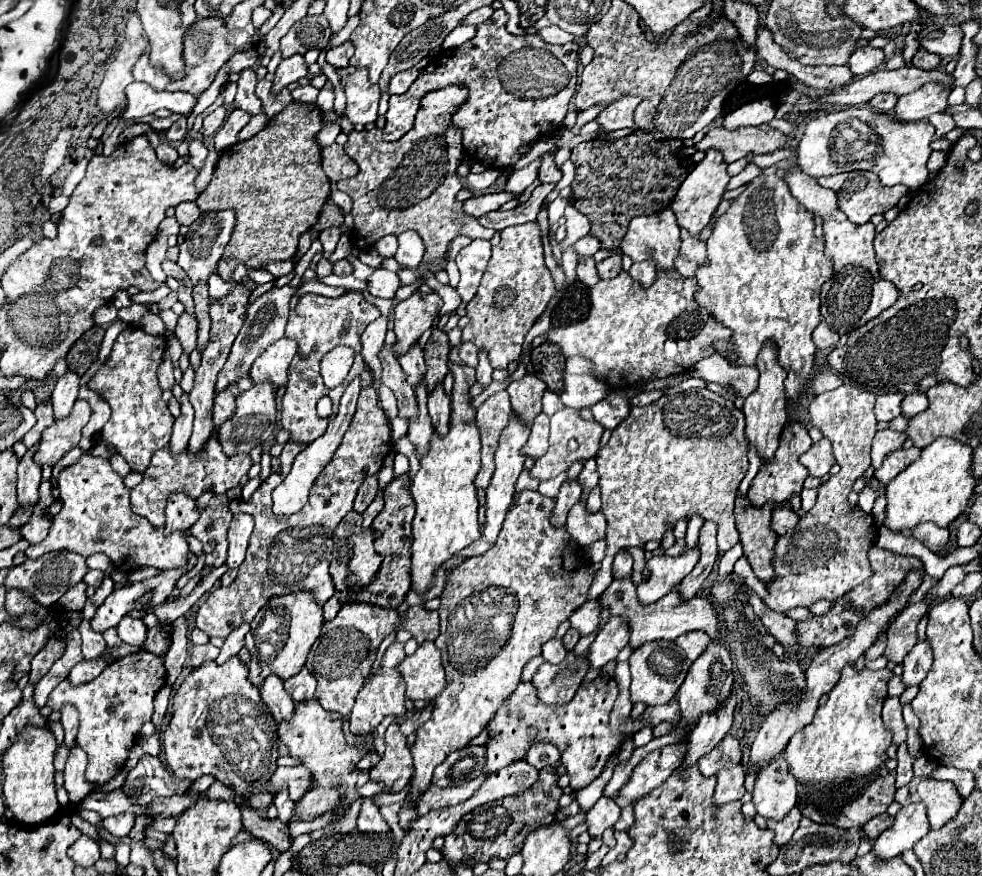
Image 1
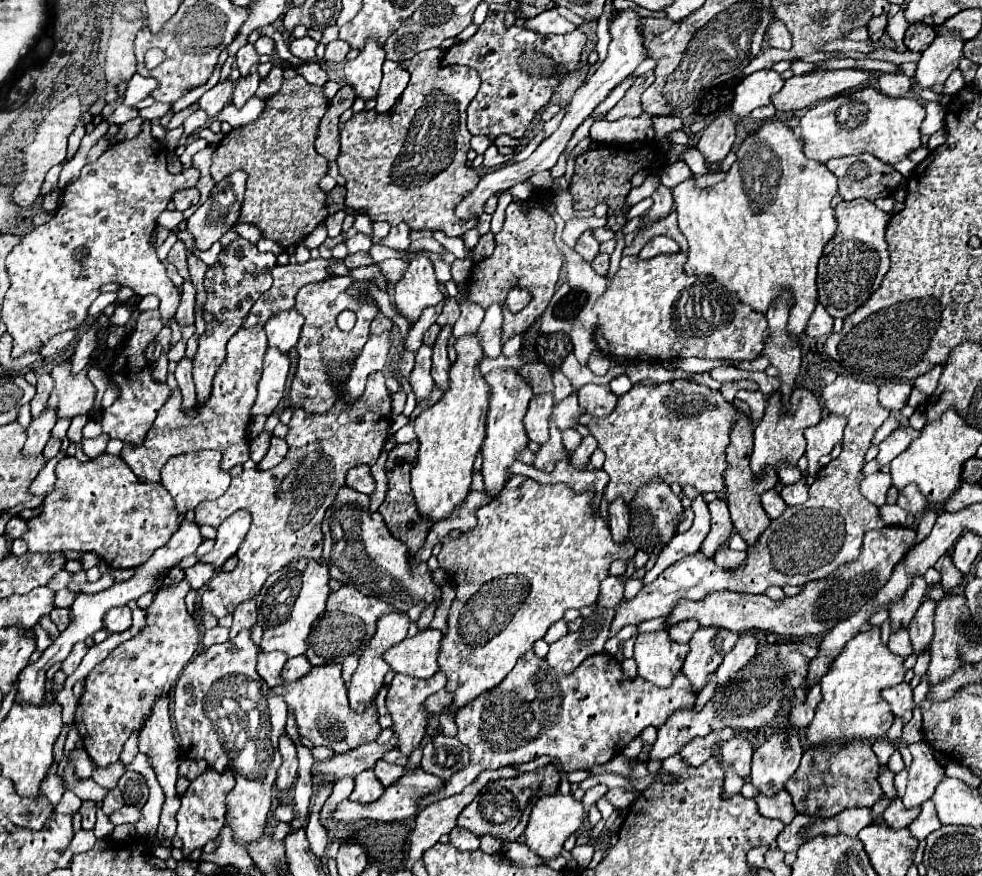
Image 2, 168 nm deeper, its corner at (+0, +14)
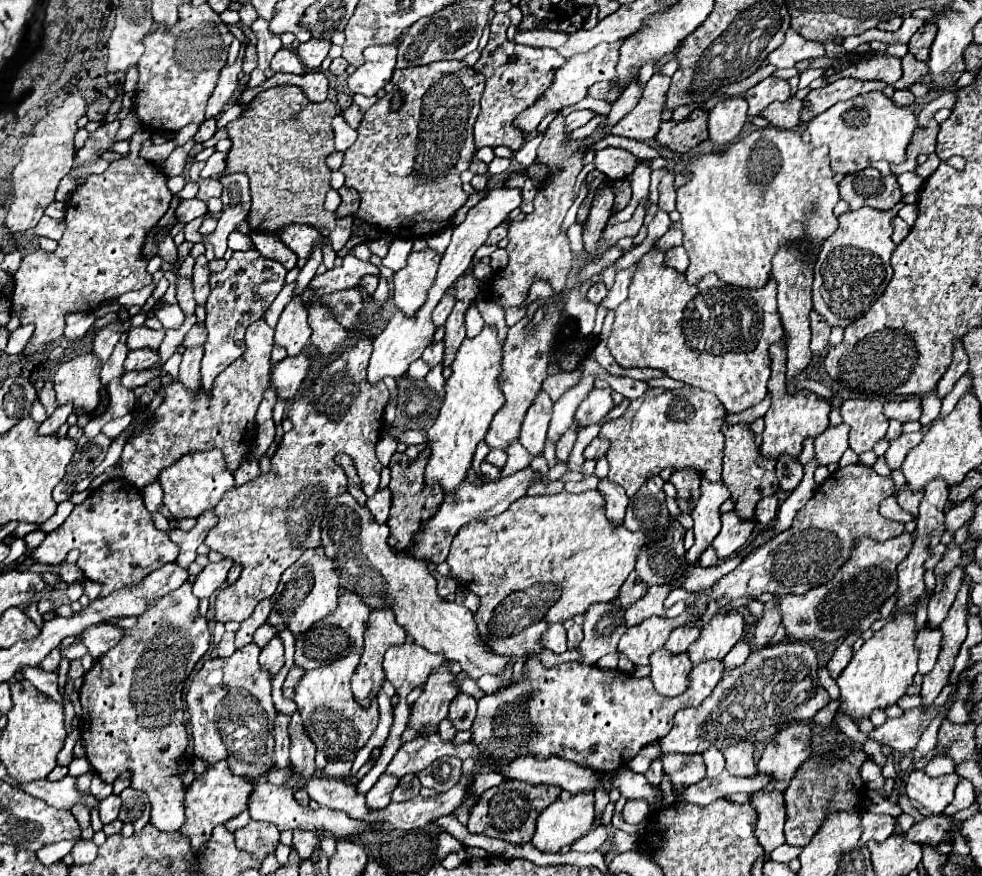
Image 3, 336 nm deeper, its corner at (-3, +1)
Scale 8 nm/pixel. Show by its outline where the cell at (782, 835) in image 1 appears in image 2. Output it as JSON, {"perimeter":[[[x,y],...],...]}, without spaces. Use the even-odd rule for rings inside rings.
{"perimeter":[[[779,790],[779,794],[775,794],[775,796],[765,796],[759,792],[755,796],[755,802],[757,802],[759,814],[765,818],[777,818],[783,824],[789,824],[797,816],[787,790]]]}

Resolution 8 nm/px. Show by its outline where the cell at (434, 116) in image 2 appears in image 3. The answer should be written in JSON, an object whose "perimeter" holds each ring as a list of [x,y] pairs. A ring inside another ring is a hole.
{"perimeter":[[[436,61],[412,69],[396,69],[392,83],[404,93],[404,105],[400,111],[390,111],[390,95],[378,99],[366,113],[358,127],[358,139],[344,153],[340,171],[346,175],[346,185],[360,195],[358,217],[366,223],[380,225],[394,237],[422,239],[430,233],[438,233],[452,225],[456,211],[468,201],[462,189],[460,173],[466,171],[474,157],[472,127],[480,111],[480,95],[484,91],[484,79],[464,61]]]}

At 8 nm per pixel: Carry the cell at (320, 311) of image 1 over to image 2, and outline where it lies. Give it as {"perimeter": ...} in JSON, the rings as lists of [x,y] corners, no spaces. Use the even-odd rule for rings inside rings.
{"perimeter":[[[333,276],[325,282],[317,282],[317,284],[309,284],[303,286],[297,294],[297,304],[295,310],[299,314],[305,316],[305,324],[301,330],[301,338],[297,342],[297,352],[299,352],[299,366],[291,384],[291,406],[301,406],[307,414],[321,414],[327,412],[335,398],[337,398],[337,390],[335,386],[331,386],[329,382],[329,374],[327,368],[337,368],[337,364],[341,364],[343,360],[353,360],[359,356],[361,346],[367,342],[369,338],[369,324],[375,318],[375,312],[379,310],[375,304],[363,304],[361,300],[357,302],[355,298],[351,298],[347,294],[347,286],[351,286],[351,278],[339,278]],[[343,310],[351,310],[357,314],[357,322],[355,328],[349,332],[343,332],[337,328],[337,316]]]}

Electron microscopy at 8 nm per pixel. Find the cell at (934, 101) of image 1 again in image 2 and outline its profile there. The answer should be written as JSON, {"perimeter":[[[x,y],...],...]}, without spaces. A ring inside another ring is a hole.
{"perimeter":[[[945,30],[935,36],[929,50],[921,54],[921,60],[917,62],[917,84],[921,88],[931,88],[933,84],[943,84],[947,76],[959,66],[959,60],[963,56],[963,44],[965,40],[959,38],[959,32]]]}

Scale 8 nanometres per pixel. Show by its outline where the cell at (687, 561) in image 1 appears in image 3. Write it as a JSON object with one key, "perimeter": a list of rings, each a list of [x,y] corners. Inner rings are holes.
{"perimeter":[[[702,479],[702,493],[692,511],[696,543],[686,551],[686,563],[696,563],[700,555],[710,547],[714,537],[720,531],[720,505],[728,499],[724,483],[706,483]]]}

